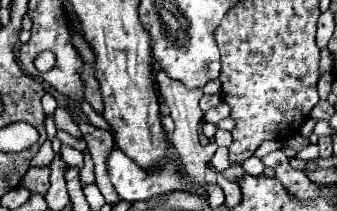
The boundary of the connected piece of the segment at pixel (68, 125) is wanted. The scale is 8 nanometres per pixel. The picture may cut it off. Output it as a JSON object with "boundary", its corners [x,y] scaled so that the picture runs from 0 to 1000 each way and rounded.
{"boundary":[[[178,507],[166,517],[166,536],[160,536],[160,583],[166,583],[166,611],[196,621],[196,630],[208,630],[214,649],[237,649],[231,592],[214,573],[214,555],[202,545],[196,517],[178,517]]]}

